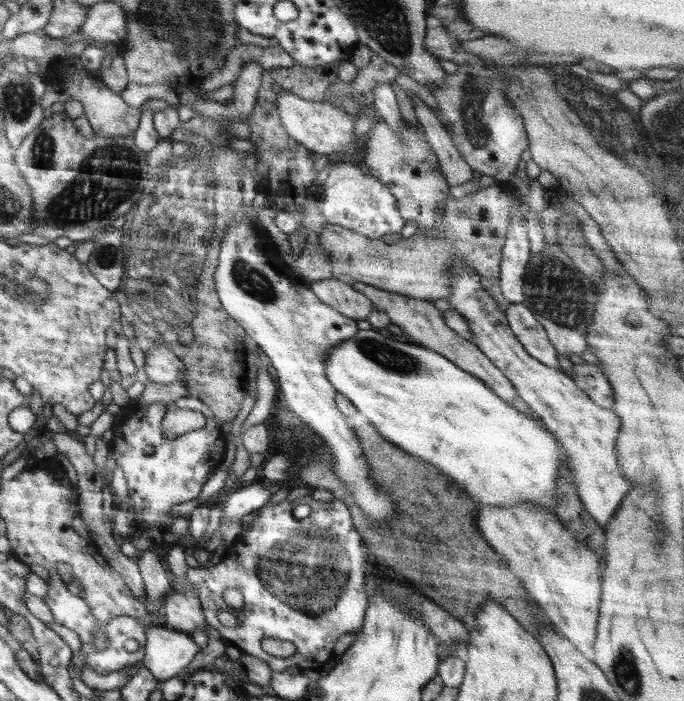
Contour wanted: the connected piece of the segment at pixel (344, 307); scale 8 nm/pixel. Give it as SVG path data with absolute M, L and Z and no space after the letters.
M333 277L312 282L310 288L326 305L355 321L364 320L374 309L367 296Z

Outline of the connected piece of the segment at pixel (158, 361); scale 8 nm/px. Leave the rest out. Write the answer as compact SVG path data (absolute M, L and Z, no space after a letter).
M166 345L151 346L151 349L145 350L143 370L150 381L165 385L184 381L185 378L185 364Z

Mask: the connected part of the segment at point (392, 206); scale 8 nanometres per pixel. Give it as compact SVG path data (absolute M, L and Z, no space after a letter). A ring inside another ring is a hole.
M342 161L332 165L320 194L320 207L327 222L371 239L380 239L388 233L400 233L406 220L400 214L396 198L380 179L360 170L351 162Z

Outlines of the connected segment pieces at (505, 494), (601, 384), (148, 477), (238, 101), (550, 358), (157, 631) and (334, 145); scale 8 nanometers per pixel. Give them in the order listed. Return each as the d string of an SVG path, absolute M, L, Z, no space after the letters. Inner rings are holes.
M374 328L369 330L358 329L356 336L341 342L333 350L329 351L329 357L325 358L325 373L334 389L346 396L358 412L364 414L369 421L369 425L374 426L382 438L395 444L400 449L406 450L408 455L412 455L412 457L416 457L437 469L445 477L450 478L456 486L471 496L477 503L485 504L486 506L499 505L510 507L529 501L533 502L533 504L539 504L541 508L552 511L551 504L553 504L553 500L557 496L557 488L559 487L557 478L559 478L559 472L561 472L560 465L568 466L568 458L564 454L561 442L547 429L544 430L544 427L540 426L536 420L532 420L526 414L520 413L512 406L508 406L506 402L498 398L498 395L489 389L489 386L484 385L480 378L462 370L443 354L438 354L435 350L418 345L416 342L404 342L384 337Z
M584 361L582 364L573 364L567 374L573 379L578 389L588 395L597 406L604 409L612 408L614 391L599 366Z
M194 395L182 396L175 403L178 409L200 412L205 418L204 427L166 440L160 423L166 415L168 404L134 406L132 401L114 408L116 420L110 450L116 456L116 465L126 477L129 496L137 519L158 527L165 527L170 519L170 509L176 504L197 498L206 477L217 470L226 454L226 436L215 420L210 408ZM123 415L123 416L122 416Z
M248 62L246 66L239 70L237 79L233 88L233 106L239 112L239 120L246 122L255 107L257 101L257 92L262 86L261 80L263 69L256 62Z
M510 303L505 310L511 331L526 349L526 352L537 358L542 364L551 366L560 372L557 350L547 337L544 327L536 320L531 310L524 303Z
M154 621L145 624L142 633L147 638L147 643L140 664L160 682L178 677L182 668L186 668L200 652L200 647L190 635L160 626Z
M284 91L277 96L277 110L282 126L287 133L308 150L322 155L334 152L352 152L361 139L354 137L354 118L346 110L336 108L330 101L309 101L291 92Z

